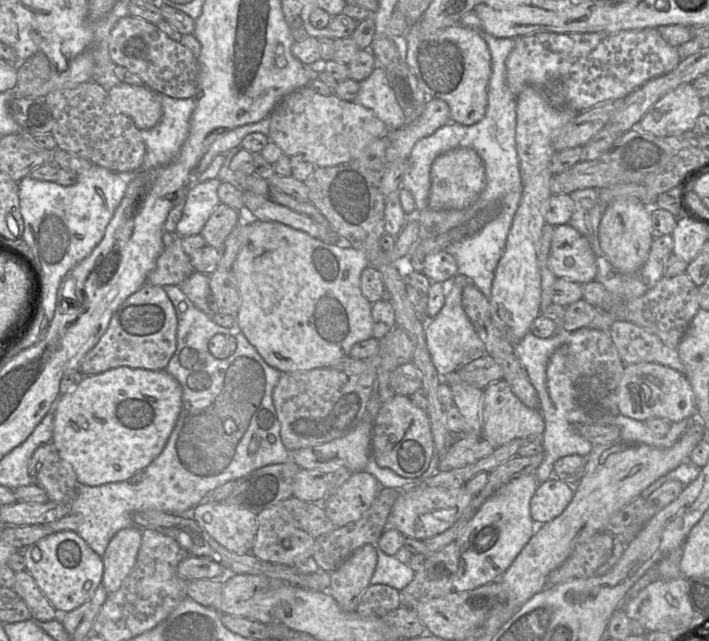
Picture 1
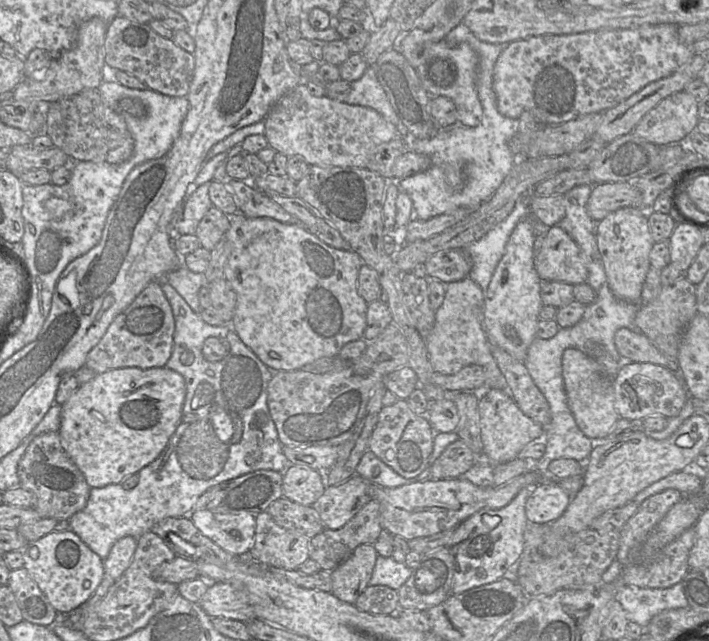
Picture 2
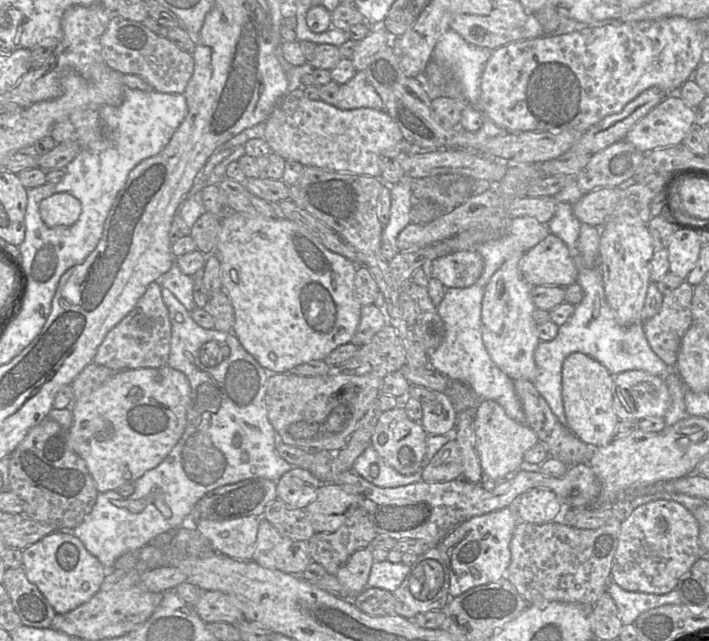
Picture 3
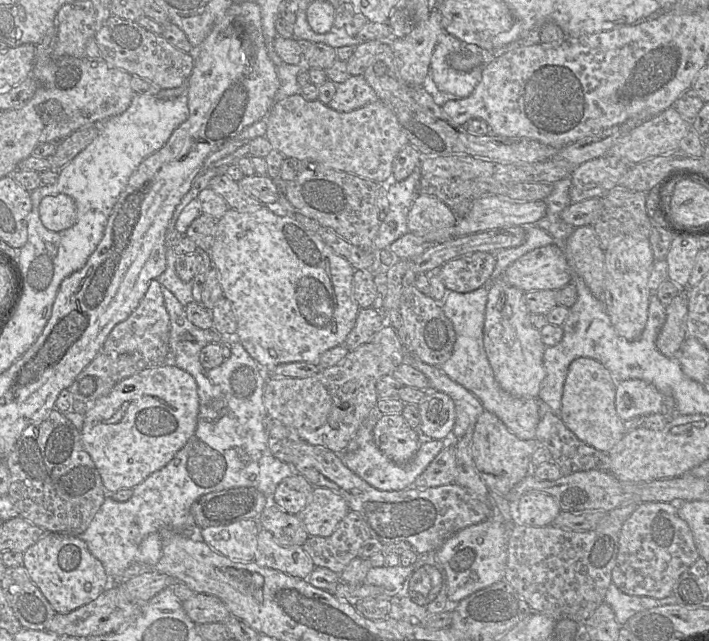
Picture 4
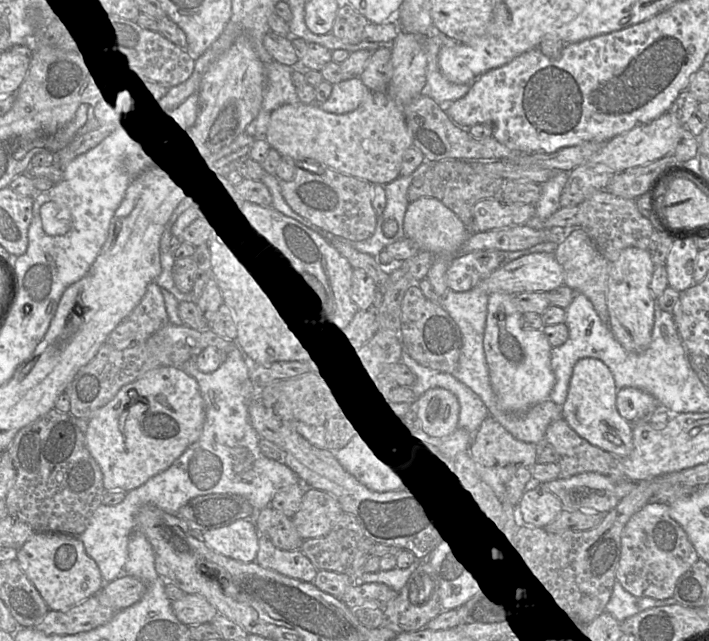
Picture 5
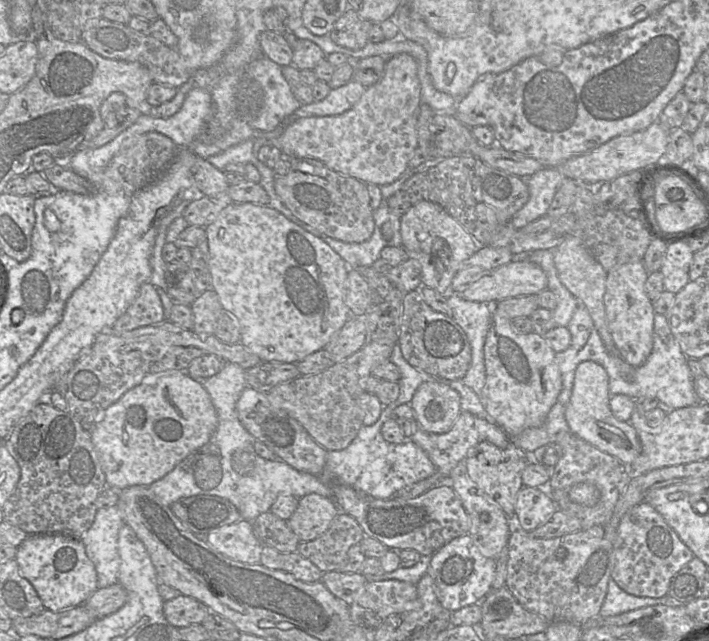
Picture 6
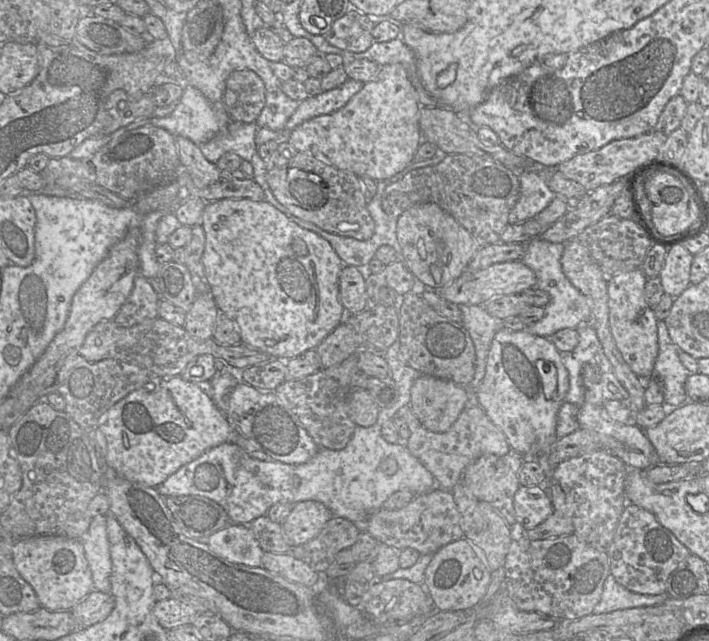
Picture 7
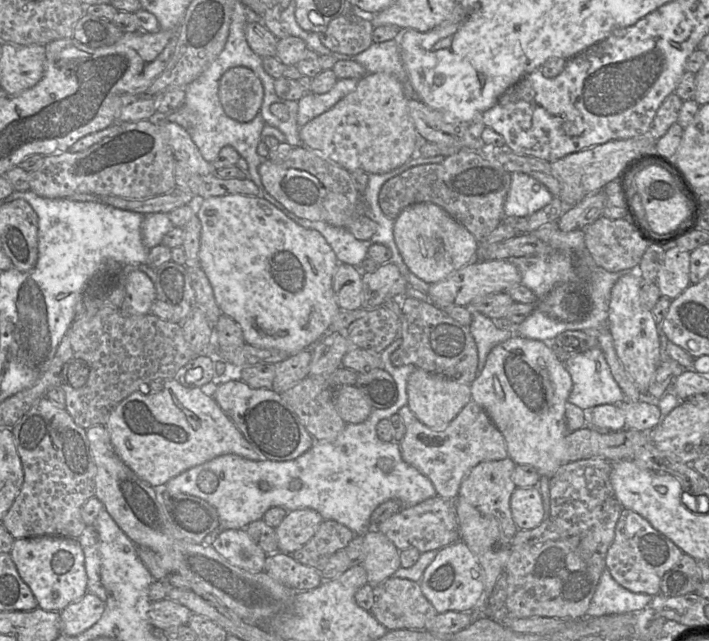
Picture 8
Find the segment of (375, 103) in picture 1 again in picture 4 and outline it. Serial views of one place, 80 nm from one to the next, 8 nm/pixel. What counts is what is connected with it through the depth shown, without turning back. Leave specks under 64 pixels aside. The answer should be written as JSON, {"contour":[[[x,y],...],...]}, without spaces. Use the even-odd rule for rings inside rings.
{"contour":[[[364,75],[350,76],[336,85],[336,93],[328,106],[338,112],[350,112],[379,100]]]}

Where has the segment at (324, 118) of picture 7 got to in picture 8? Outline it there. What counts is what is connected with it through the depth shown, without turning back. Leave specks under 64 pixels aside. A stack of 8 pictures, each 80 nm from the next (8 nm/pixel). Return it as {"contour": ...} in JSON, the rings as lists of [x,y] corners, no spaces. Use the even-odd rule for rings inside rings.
{"contour":[[[386,72],[367,73],[356,89],[299,129],[303,146],[348,170],[389,172],[416,156],[420,143],[402,84]]]}

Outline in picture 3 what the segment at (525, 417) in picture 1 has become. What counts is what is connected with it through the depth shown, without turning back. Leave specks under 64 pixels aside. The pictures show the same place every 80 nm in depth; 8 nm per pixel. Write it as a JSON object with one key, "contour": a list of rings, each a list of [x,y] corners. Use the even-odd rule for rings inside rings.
{"contour":[[[480,400],[475,417],[476,450],[484,475],[494,481],[503,481],[520,470],[524,454],[535,446],[539,439],[528,425],[509,418],[503,407],[494,400]]]}

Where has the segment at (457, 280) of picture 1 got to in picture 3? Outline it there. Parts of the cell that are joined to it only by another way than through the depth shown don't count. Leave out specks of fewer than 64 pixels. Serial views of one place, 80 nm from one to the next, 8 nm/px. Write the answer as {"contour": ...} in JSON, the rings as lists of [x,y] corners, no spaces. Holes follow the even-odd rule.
{"contour":[[[474,284],[467,288],[447,288],[437,311],[445,324],[445,338],[441,345],[428,352],[429,365],[434,371],[446,376],[450,380],[460,381],[471,388],[479,399],[494,400],[505,410],[507,416],[519,424],[527,425],[527,419],[521,402],[515,392],[513,380],[503,373],[492,361],[482,339],[481,308],[484,288]]]}

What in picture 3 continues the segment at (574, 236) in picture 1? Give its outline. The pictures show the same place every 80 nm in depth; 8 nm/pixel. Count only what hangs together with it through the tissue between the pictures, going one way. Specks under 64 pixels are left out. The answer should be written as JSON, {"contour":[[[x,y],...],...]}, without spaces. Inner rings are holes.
{"contour":[[[552,233],[523,255],[519,269],[525,281],[533,287],[551,285],[566,288],[577,282],[578,270],[567,246]]]}

